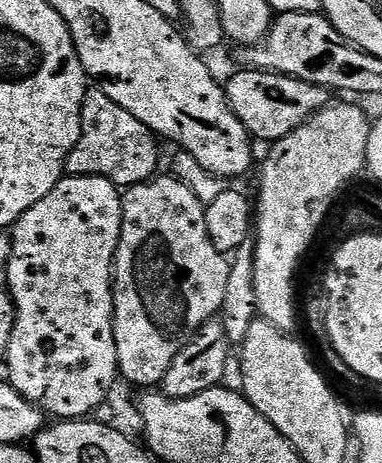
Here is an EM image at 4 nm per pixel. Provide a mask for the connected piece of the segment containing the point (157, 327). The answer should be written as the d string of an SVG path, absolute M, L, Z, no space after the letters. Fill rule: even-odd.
M156 176L149 182L126 187L113 271L115 339L122 381L147 386L143 388L155 388L162 383L165 372L169 372L169 364L173 364L173 356L177 356L183 345L222 311L230 271L228 255L220 253L210 239L204 204L185 183L174 176Z

